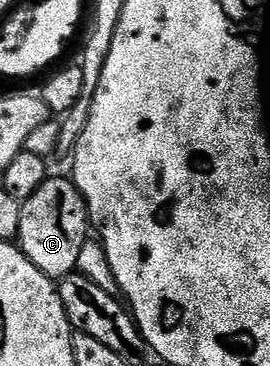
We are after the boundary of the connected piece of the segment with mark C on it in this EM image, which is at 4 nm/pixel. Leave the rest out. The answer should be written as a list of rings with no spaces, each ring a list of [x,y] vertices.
[[[47,177],[45,182],[40,183],[32,192],[32,196],[28,196],[20,206],[18,211],[18,237],[16,245],[28,260],[32,260],[32,264],[36,264],[36,268],[40,268],[40,272],[44,272],[51,280],[61,280],[78,268],[78,257],[80,256],[80,248],[82,243],[87,241],[86,226],[88,230],[88,215],[86,213],[86,201],[82,199],[82,193],[74,186],[73,181],[69,177],[54,178]]]

